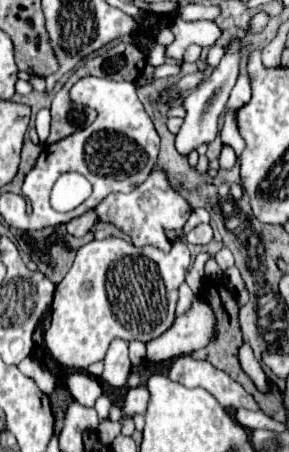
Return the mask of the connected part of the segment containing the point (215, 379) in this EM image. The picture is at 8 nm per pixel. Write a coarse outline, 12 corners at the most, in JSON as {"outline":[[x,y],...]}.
{"outline":[[188,356],[172,360],[168,376],[206,388],[224,408],[260,410],[226,372]]}

